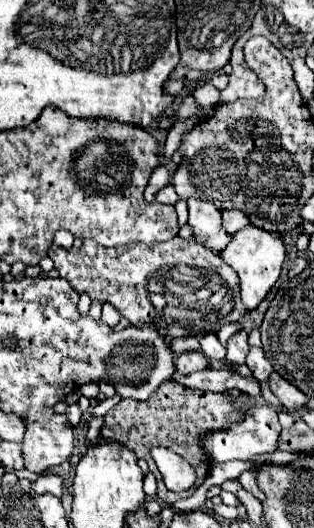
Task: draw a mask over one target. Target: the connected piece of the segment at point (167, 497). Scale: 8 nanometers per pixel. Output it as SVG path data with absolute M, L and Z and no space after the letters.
M156 477L158 479L158 499L162 501L162 503L166 503L166 505L174 505L178 499L184 499L184 497L190 497L200 485L202 485L202 481L206 479L206 477L198 477L198 481L196 481L196 485L194 487L190 487L188 491L184 491L184 493L172 493L172 491L168 491L166 489L166 485L164 485L164 481L162 481L162 477Z

